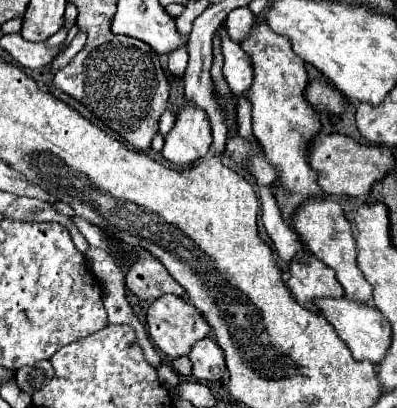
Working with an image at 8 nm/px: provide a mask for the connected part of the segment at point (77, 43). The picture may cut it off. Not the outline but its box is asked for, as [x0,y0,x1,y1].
[52,31,86,69]

